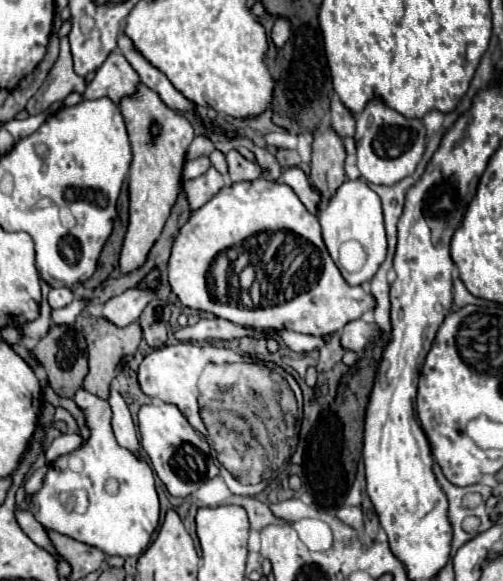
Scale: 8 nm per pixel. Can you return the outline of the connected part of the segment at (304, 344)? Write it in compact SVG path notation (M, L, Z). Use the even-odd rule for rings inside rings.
M281 330L281 340L293 352L311 352L311 350L323 346L323 338L307 336L307 334L297 334L297 332L291 332L291 330Z

